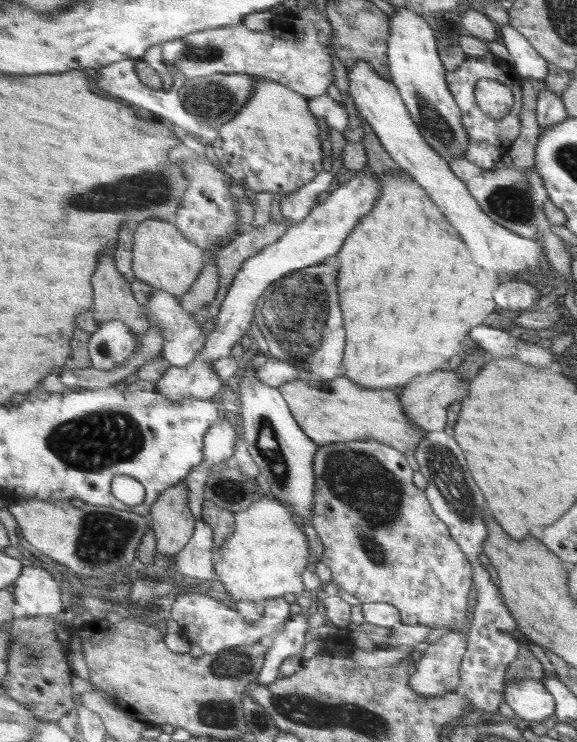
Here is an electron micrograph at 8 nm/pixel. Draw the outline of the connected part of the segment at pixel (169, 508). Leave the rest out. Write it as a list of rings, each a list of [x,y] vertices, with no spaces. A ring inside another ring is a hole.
[[[188,478],[166,491],[158,500],[151,516],[159,552],[167,557],[176,556],[195,536],[198,522],[191,508]]]

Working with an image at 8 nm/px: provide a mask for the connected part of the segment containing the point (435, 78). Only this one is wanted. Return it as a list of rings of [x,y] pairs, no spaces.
[[[394,7],[394,14],[388,16],[391,19],[392,30],[390,40],[387,42],[387,58],[390,60],[390,78],[397,90],[402,94],[403,101],[411,113],[411,118],[419,127],[420,134],[443,156],[450,164],[452,158],[463,158],[468,146],[468,131],[464,129],[463,113],[456,104],[455,97],[447,84],[446,72],[442,59],[436,52],[436,40],[432,28],[422,20],[422,14],[414,10]]]

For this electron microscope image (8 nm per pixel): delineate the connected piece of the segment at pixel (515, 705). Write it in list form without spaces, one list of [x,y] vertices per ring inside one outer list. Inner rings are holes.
[[[526,678],[504,685],[503,698],[514,710],[517,720],[552,722],[556,718],[556,699],[540,680]]]

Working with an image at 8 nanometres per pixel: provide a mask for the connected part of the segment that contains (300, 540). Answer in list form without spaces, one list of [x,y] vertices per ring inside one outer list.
[[[261,498],[250,504],[245,510],[234,514],[235,528],[228,540],[224,541],[222,549],[216,555],[216,572],[219,577],[219,589],[236,602],[239,600],[260,601],[283,597],[284,594],[298,594],[305,589],[302,584],[302,572],[308,566],[308,546],[306,536],[300,532],[290,510],[277,499]]]

